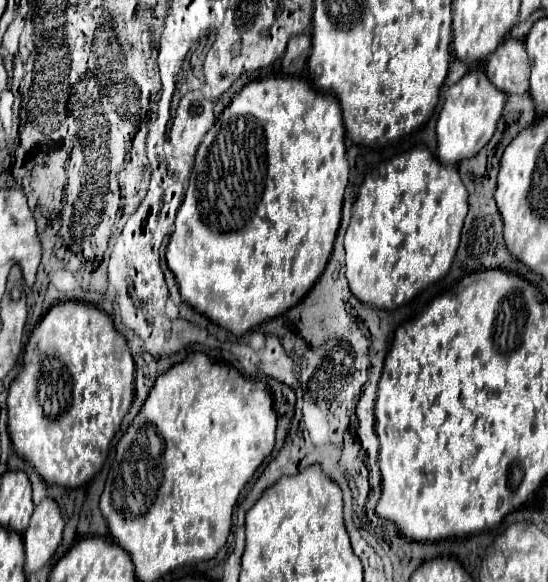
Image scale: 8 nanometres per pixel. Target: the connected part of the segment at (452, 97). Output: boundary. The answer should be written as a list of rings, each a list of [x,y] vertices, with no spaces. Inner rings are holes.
[[[470,70],[462,80],[448,86],[444,92],[442,112],[436,122],[438,160],[442,164],[458,166],[460,160],[476,156],[476,152],[480,152],[480,148],[484,148],[484,144],[488,144],[488,140],[492,138],[504,104],[506,104],[506,94],[496,92],[496,88],[488,84],[484,70]]]

